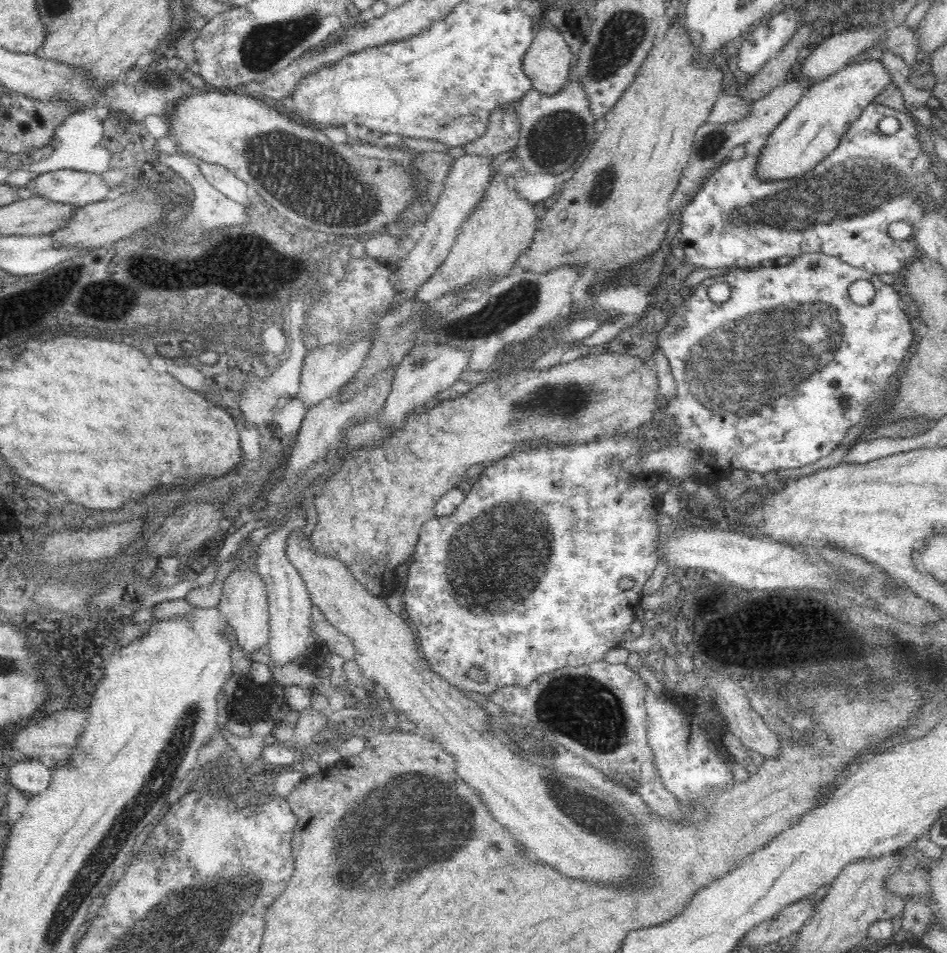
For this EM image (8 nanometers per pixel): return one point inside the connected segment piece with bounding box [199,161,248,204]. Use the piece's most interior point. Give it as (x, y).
(224, 180)

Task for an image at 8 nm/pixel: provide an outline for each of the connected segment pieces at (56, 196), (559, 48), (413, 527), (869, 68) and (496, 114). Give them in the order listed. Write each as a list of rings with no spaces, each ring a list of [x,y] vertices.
[[[62,169],[39,174],[28,188],[32,194],[52,203],[78,208],[106,200],[113,187],[104,183],[101,174]]]
[[[548,27],[536,32],[532,44],[528,47],[528,52],[524,56],[525,75],[532,81],[534,89],[542,94],[556,94],[566,83],[570,82],[570,72],[576,55],[573,54],[562,35],[556,30]]]
[[[613,352],[612,354],[596,354],[596,356],[588,356],[588,358],[569,356],[548,370],[526,370],[518,365],[502,370],[497,378],[487,383],[476,385],[460,398],[440,401],[438,406],[434,406],[432,410],[428,410],[424,414],[416,414],[415,412],[408,414],[408,419],[406,419],[404,426],[400,430],[392,432],[390,436],[383,438],[379,445],[351,450],[341,469],[325,481],[323,489],[315,496],[317,525],[310,536],[313,550],[315,550],[314,553],[338,557],[350,569],[350,573],[356,577],[356,581],[364,585],[368,592],[372,593],[372,596],[386,595],[392,590],[394,583],[397,581],[396,577],[392,577],[391,572],[395,572],[397,566],[404,564],[406,559],[413,556],[420,538],[422,525],[436,517],[434,510],[440,497],[444,496],[444,493],[451,488],[456,487],[460,480],[466,479],[467,470],[471,466],[496,462],[501,458],[514,454],[514,452],[524,452],[528,448],[536,448],[542,442],[545,442],[545,444],[557,444],[557,446],[568,446],[568,444],[594,442],[594,440],[602,439],[613,433],[635,434],[640,425],[651,422],[656,410],[658,394],[660,393],[655,368],[650,362],[644,362],[640,358],[636,358],[636,356],[630,356],[630,354],[614,354]]]
[[[862,60],[847,65],[841,72],[822,82],[811,85],[800,102],[768,135],[768,140],[758,156],[758,175],[771,181],[810,173],[837,147],[840,137],[850,128],[852,121],[892,83],[892,75],[881,60]]]
[[[519,104],[498,107],[489,116],[486,132],[465,145],[465,154],[478,156],[498,156],[513,150],[519,141],[521,122],[518,118]]]

